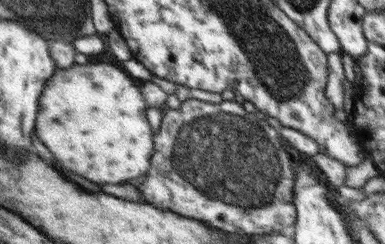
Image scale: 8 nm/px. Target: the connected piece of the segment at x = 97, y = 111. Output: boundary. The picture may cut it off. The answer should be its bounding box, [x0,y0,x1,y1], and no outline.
[35,63,153,184]

